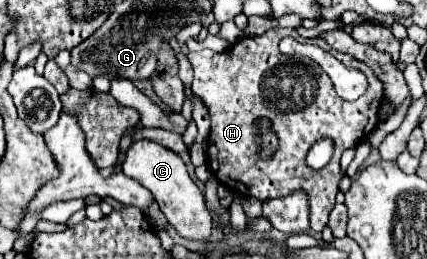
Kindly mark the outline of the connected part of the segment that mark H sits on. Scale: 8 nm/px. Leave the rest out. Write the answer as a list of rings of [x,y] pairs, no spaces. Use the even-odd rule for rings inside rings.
[[[276,27],[260,37],[242,37],[222,53],[212,49],[188,53],[194,67],[192,91],[204,99],[210,113],[212,125],[208,135],[208,167],[214,177],[242,197],[256,197],[260,201],[282,197],[296,189],[306,191],[310,195],[312,231],[320,233],[328,223],[338,183],[342,179],[340,155],[344,149],[354,147],[362,137],[370,135],[378,125],[378,107],[384,97],[384,85],[364,61],[356,61],[346,53],[350,67],[368,73],[370,87],[356,101],[340,99],[328,73],[324,73],[318,63],[288,57],[278,51],[282,37],[296,37],[296,33],[290,31],[292,29]],[[258,117],[268,117],[280,137],[278,153],[268,159],[256,157],[254,121]],[[320,135],[330,135],[336,141],[336,151],[324,169],[314,171],[304,163],[304,157]]]

